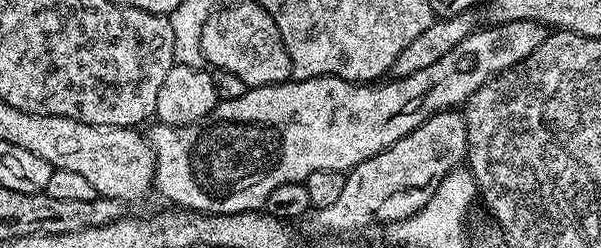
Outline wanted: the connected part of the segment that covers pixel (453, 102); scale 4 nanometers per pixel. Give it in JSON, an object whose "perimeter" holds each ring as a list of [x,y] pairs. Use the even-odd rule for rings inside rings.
{"perimeter":[[[511,21],[510,23],[485,25],[482,28],[482,31],[480,29],[470,31],[466,39],[459,41],[459,45],[455,45],[447,53],[443,53],[443,57],[439,57],[439,61],[435,61],[435,65],[430,65],[427,69],[422,69],[417,73],[411,73],[410,76],[405,78],[393,77],[389,79],[390,83],[382,82],[380,85],[377,85],[382,85],[382,87],[363,83],[351,83],[347,79],[340,79],[334,75],[320,75],[319,77],[311,77],[310,79],[272,83],[266,87],[251,87],[245,90],[243,97],[235,97],[235,101],[222,99],[218,102],[217,108],[207,118],[202,119],[200,123],[172,128],[171,134],[173,136],[162,147],[158,146],[156,148],[156,190],[161,190],[173,202],[170,204],[176,205],[178,208],[200,211],[207,215],[226,215],[227,213],[243,213],[244,211],[256,211],[264,208],[265,198],[267,197],[267,193],[271,193],[271,189],[279,189],[279,185],[287,185],[288,183],[304,183],[307,177],[311,177],[311,173],[315,173],[319,169],[331,169],[332,171],[344,171],[348,173],[354,167],[358,167],[363,161],[370,159],[372,155],[378,155],[385,148],[390,147],[392,143],[399,141],[407,133],[414,131],[420,123],[427,121],[437,114],[437,112],[453,109],[458,105],[464,104],[488,79],[492,79],[494,75],[499,75],[501,72],[507,70],[507,68],[513,67],[519,61],[526,59],[551,33],[549,27],[535,21]]]}

